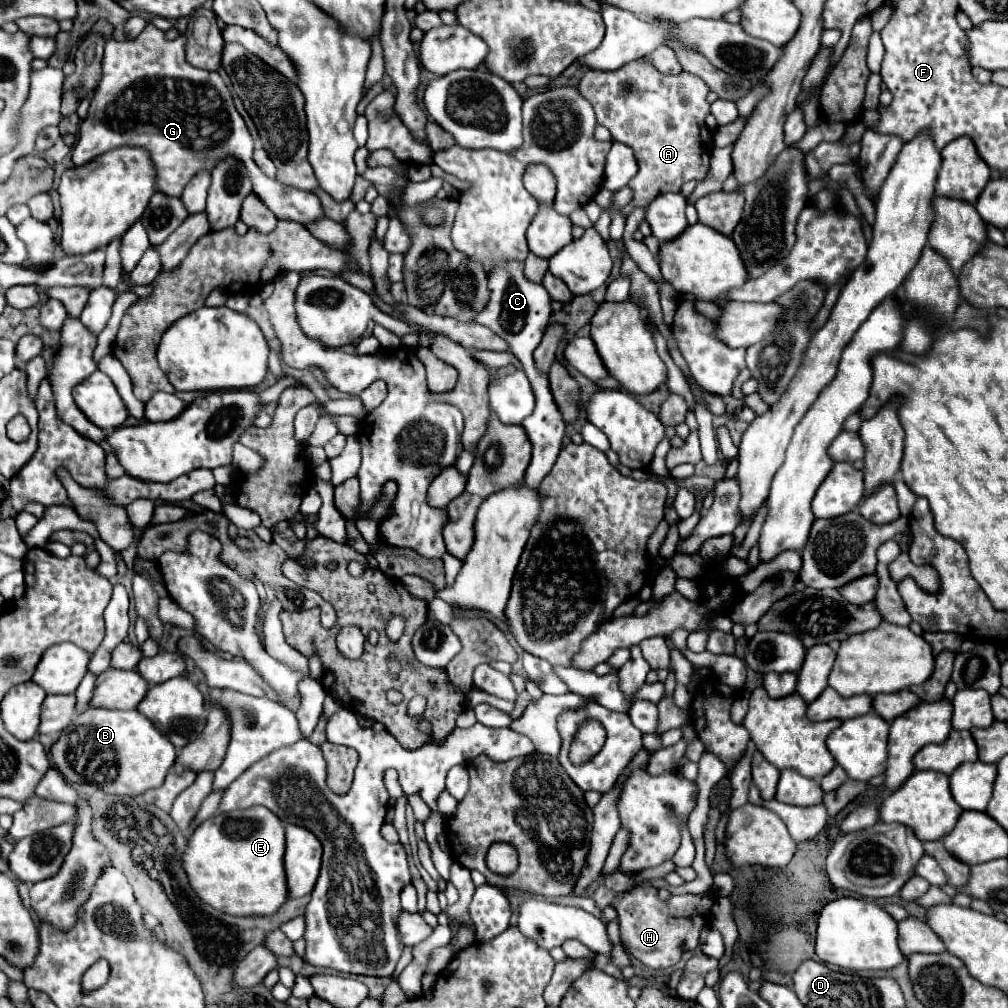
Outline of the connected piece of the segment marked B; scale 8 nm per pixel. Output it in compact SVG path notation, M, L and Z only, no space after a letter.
M91 707L73 717L71 725L63 729L51 757L67 783L91 783L113 795L143 795L165 781L167 771L175 763L177 749L137 709L111 711Z

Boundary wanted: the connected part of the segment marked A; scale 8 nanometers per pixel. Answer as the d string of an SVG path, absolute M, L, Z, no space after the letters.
M639 57L637 61L631 61L629 65L623 65L617 71L587 71L579 81L577 89L593 105L597 123L607 127L615 141L629 145L635 153L639 171L629 181L629 187L633 189L633 199L627 207L621 209L623 217L627 217L637 207L645 207L657 195L677 193L683 183L701 181L707 175L711 157L709 153L713 149L711 145L713 135L705 125L705 117L709 115L709 103L707 103L709 87L701 77L691 75L687 71L679 75L663 75L657 73L657 69L653 69L649 57Z

